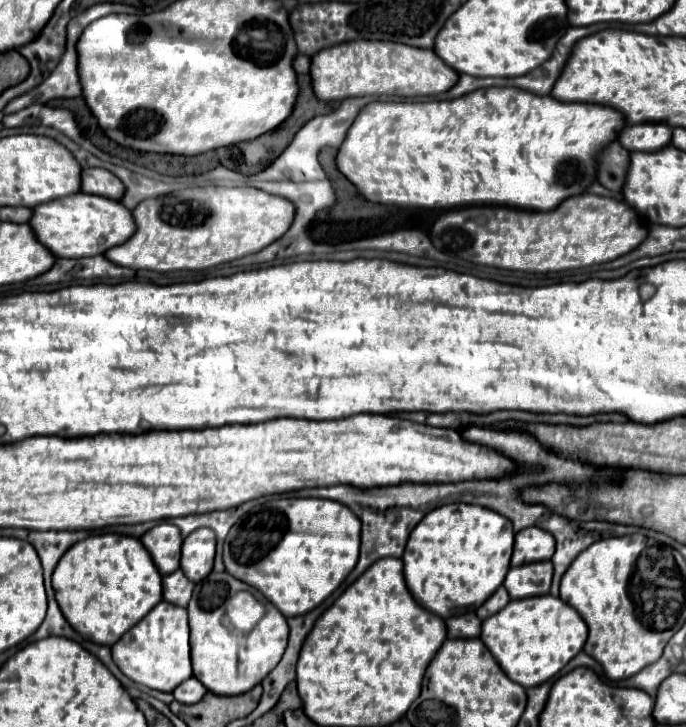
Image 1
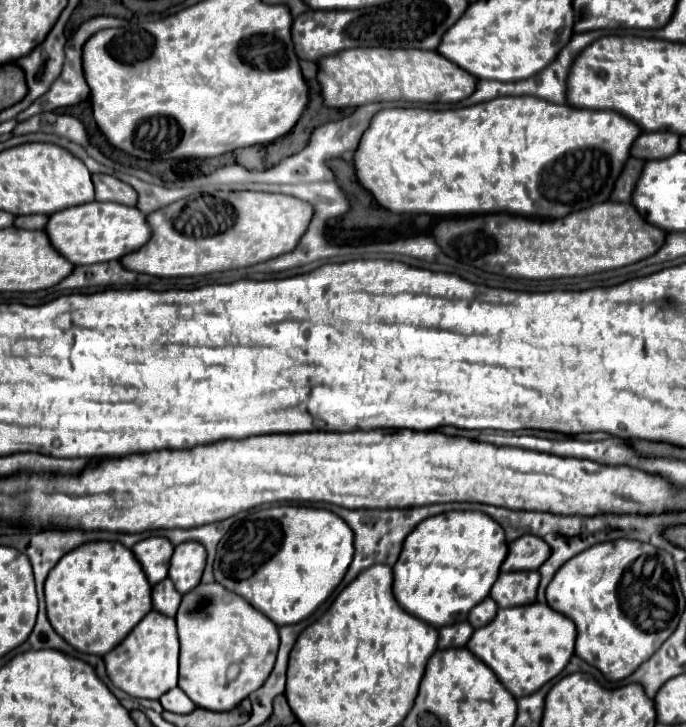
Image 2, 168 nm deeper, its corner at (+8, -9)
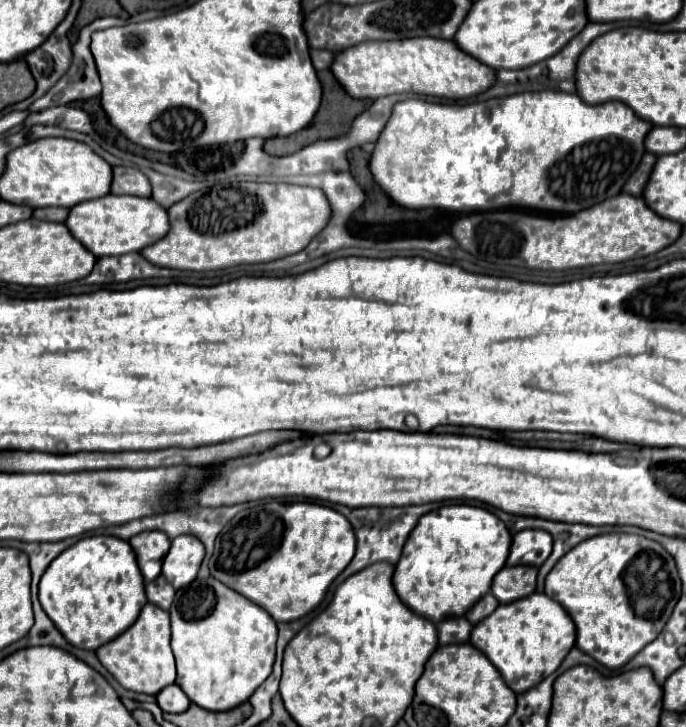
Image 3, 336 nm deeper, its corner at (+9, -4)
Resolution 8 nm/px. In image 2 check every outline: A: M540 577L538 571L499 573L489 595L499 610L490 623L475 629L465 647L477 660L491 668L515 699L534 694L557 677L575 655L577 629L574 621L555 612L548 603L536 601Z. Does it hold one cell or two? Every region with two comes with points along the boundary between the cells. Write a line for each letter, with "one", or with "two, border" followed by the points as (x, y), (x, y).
A: two, border (535, 601), (517, 605), (499, 608)

